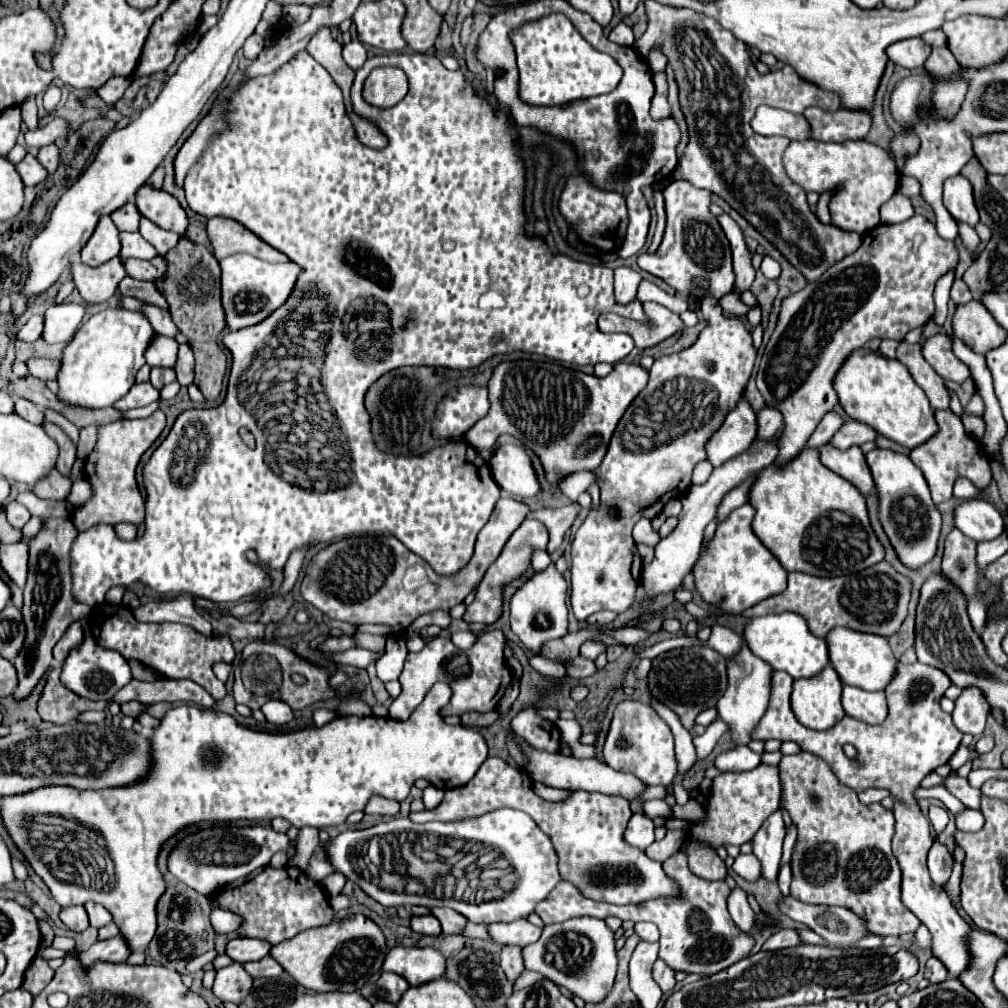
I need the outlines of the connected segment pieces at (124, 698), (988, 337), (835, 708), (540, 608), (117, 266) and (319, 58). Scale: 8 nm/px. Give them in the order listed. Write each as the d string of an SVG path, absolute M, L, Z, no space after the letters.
M131 679L123 689L119 689L119 693L115 693L115 697L111 701L127 703L127 701L141 701L147 705L153 703L161 703L161 701L191 701L197 703L205 709L213 709L215 707L215 699L197 683L189 681L189 679L155 679L155 681L137 681Z
M981 301L957 305L951 325L953 335L981 355L999 347L1007 337L1007 331L999 329L997 321L991 317L991 313L987 313Z
M831 665L815 677L795 679L791 705L801 725L819 731L833 727L845 715L841 707L841 687L843 683Z
M551 563L543 571L531 571L531 575L517 587L513 597L509 599L511 631L533 653L539 653L545 641L567 635L567 613L569 613L567 611L567 583L563 575L555 569L555 563Z
M115 257L99 267L75 261L71 263L71 275L87 303L101 303L117 293L117 285L125 277L125 269L121 265L121 257Z
M321 27L311 37L311 41L309 41L309 45L305 49L307 49L307 53L317 63L321 63L329 71L329 75L341 87L343 101L345 101L345 105L349 109L351 107L351 103L349 103L349 89L351 89L353 79L355 79L355 71L351 71L347 67L347 63L343 61L343 57L341 57L341 45L331 37L331 31L327 27Z

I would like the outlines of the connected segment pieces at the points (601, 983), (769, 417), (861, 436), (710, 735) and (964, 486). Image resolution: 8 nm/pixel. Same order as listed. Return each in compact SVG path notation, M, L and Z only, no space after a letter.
M577 917L563 923L545 925L541 937L523 949L525 969L537 971L559 987L569 989L583 1001L603 1001L611 991L617 971L617 951L613 931L605 921L593 917Z
M765 405L757 413L757 423L759 423L757 437L761 437L761 439L773 439L783 429L783 415L781 415L779 409Z
M847 421L847 425L843 425L843 429L839 429L839 433L835 433L835 437L831 439L831 445L839 447L839 449L849 449L853 445L863 445L867 441L875 441L877 435L879 433L865 423Z
M717 719L706 728L704 734L694 737L693 743L697 753L697 760L705 759L717 745L721 736L728 730L729 725Z
M959 477L957 481L955 481L955 487L953 487L953 495L957 497L957 499L971 499L971 497L975 497L979 493L979 489L969 481L969 479L963 479L963 477Z

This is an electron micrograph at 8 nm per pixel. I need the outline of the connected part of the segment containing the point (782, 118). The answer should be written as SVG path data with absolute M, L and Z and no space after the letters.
M761 105L751 121L755 133L771 137L781 135L791 141L805 141L811 139L811 127L803 115L795 115L789 111L779 111L767 105Z

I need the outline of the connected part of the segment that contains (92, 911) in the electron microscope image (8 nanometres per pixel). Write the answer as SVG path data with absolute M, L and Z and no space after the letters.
M87 901L87 903L85 903L85 909L87 909L87 913L89 913L89 923L91 923L91 927L99 929L99 927L105 927L107 923L111 923L111 913L109 913L103 905L93 903L93 901Z

